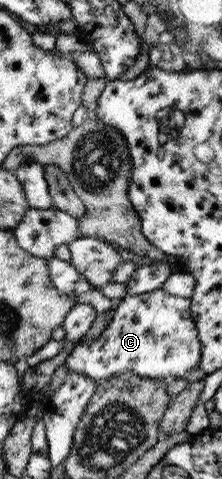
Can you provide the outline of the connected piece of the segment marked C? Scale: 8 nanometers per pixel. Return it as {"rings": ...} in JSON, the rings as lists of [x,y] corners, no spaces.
{"rings":[[[162,288],[151,290],[136,296],[123,297],[116,310],[112,312],[109,324],[95,339],[86,343],[82,340],[67,356],[64,366],[69,371],[83,373],[95,382],[104,381],[109,377],[131,371],[137,376],[163,380],[169,384],[174,378],[185,378],[190,370],[198,367],[200,358],[200,343],[197,340],[198,331],[194,328],[193,320],[189,313],[190,300],[178,298],[164,292]]]}

